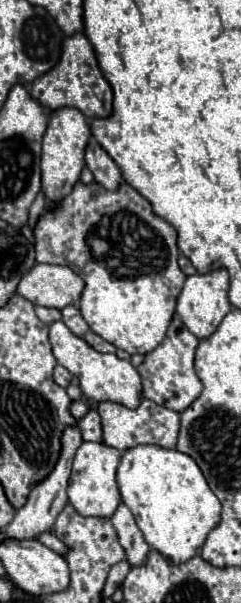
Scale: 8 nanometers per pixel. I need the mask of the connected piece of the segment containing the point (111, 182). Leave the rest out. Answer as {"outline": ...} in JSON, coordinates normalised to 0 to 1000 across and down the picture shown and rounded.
{"outline":[[[390,231],[357,244],[357,274],[415,307],[432,307],[456,317],[490,313],[506,300],[506,287],[473,270],[473,264]]]}

